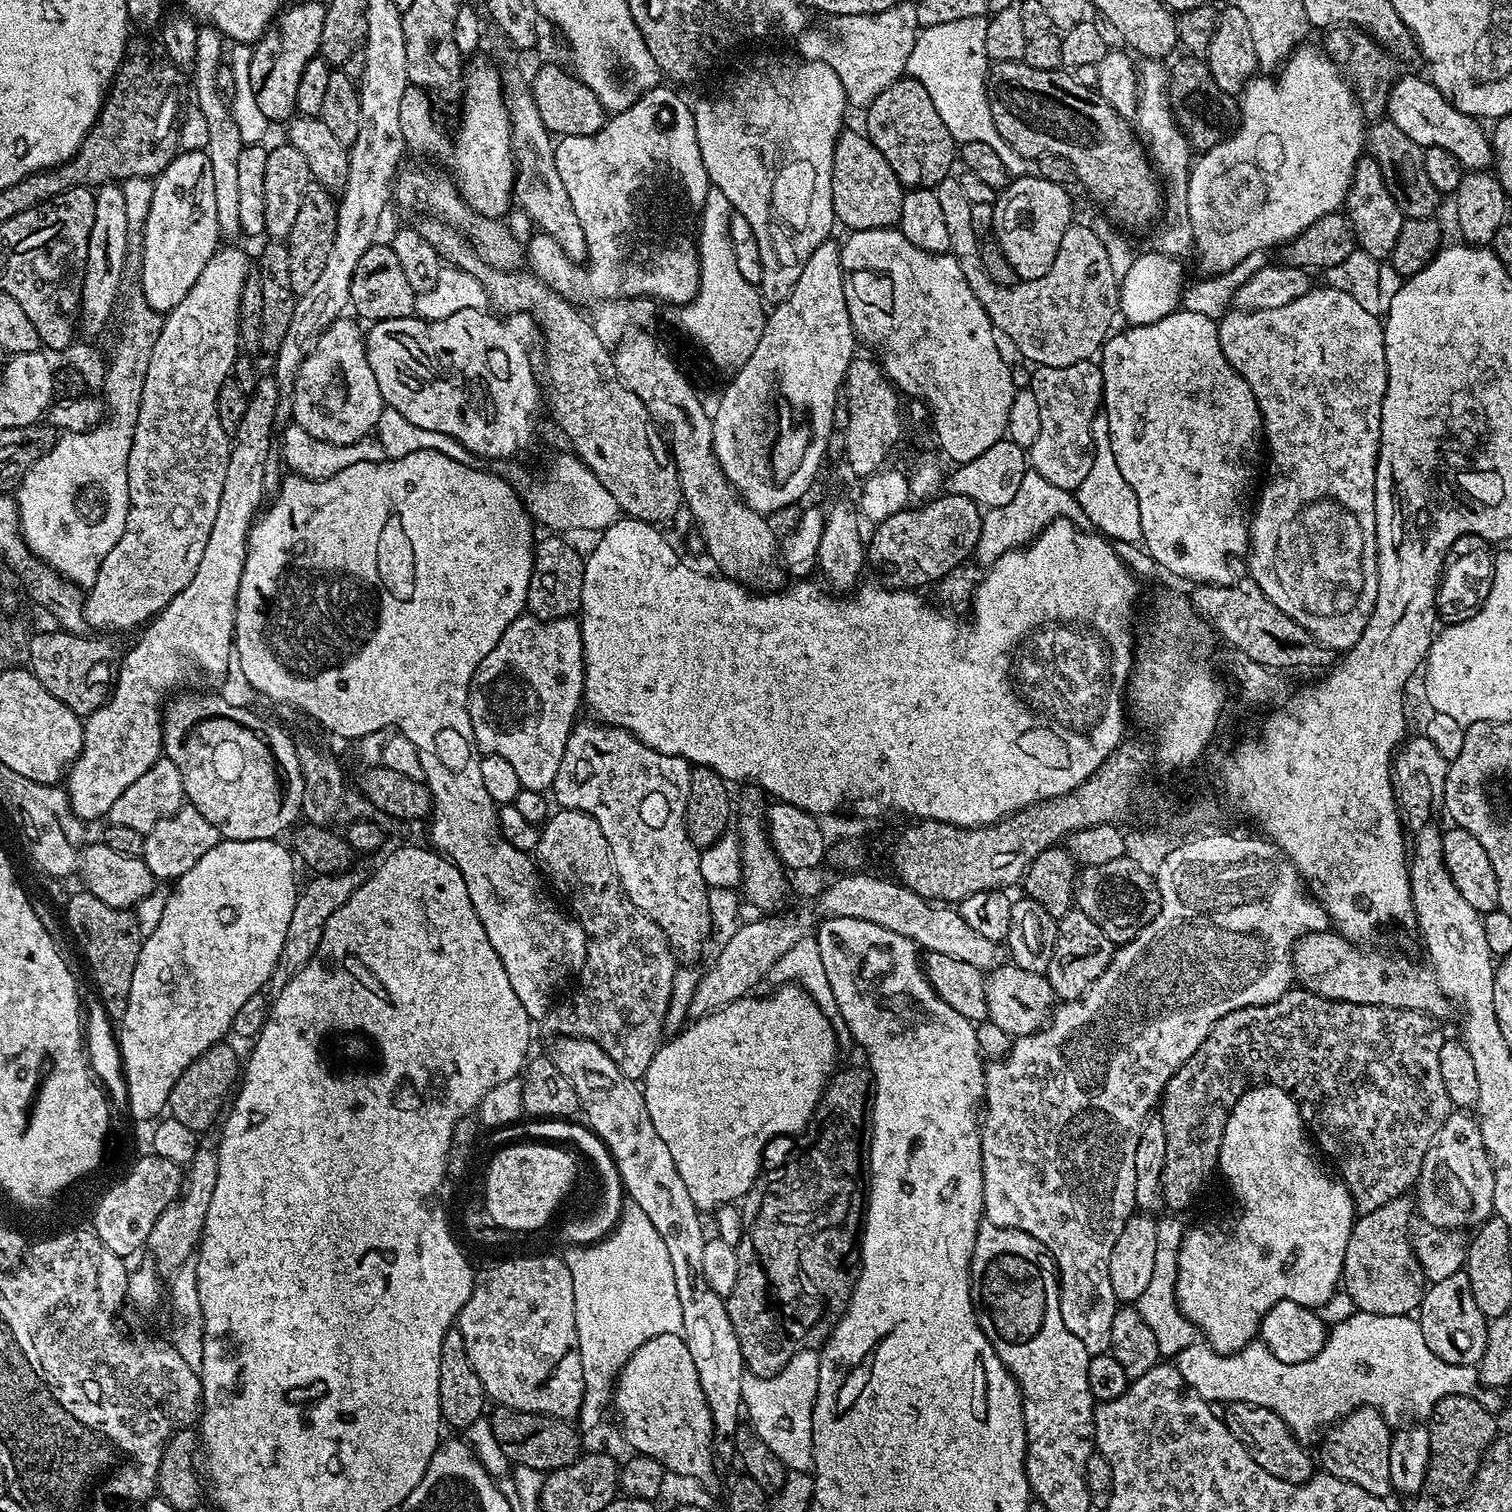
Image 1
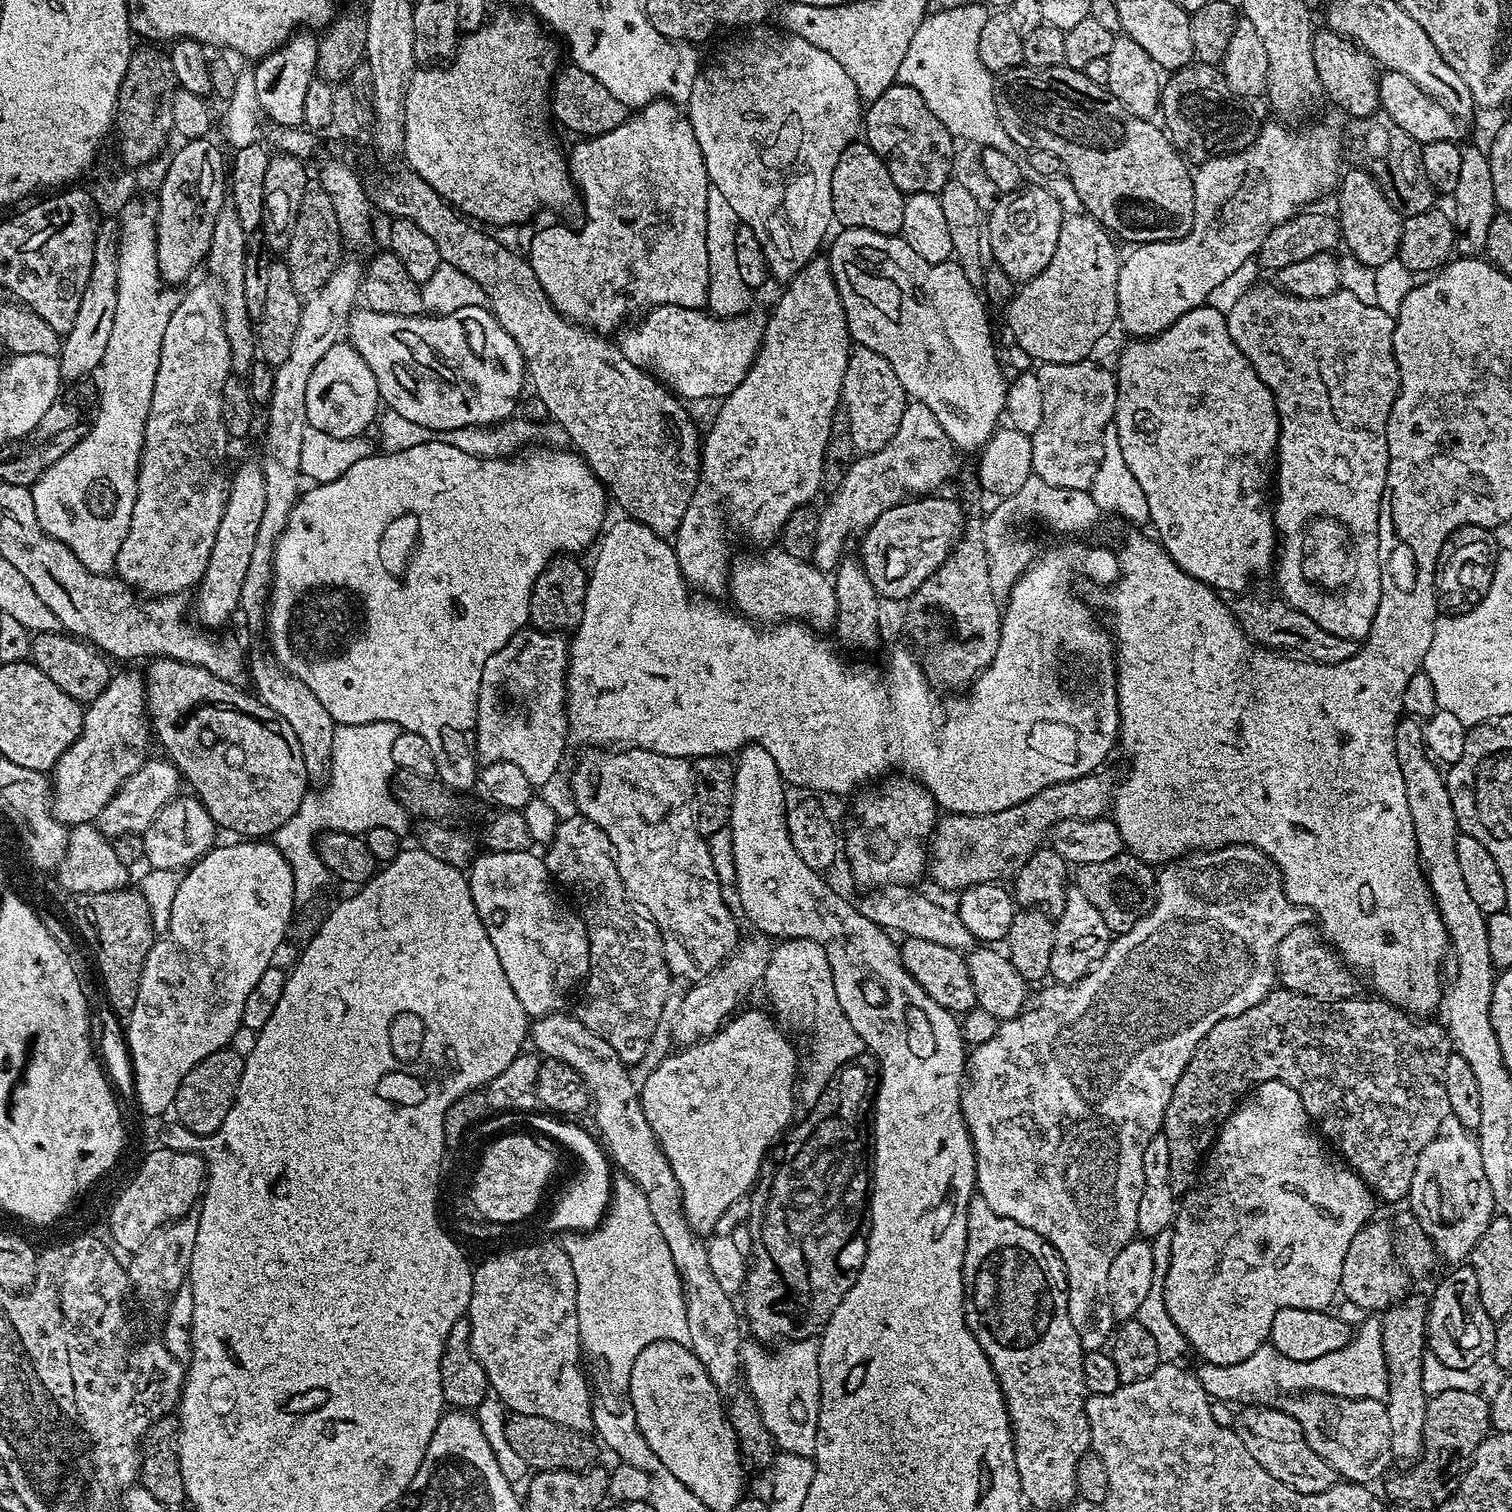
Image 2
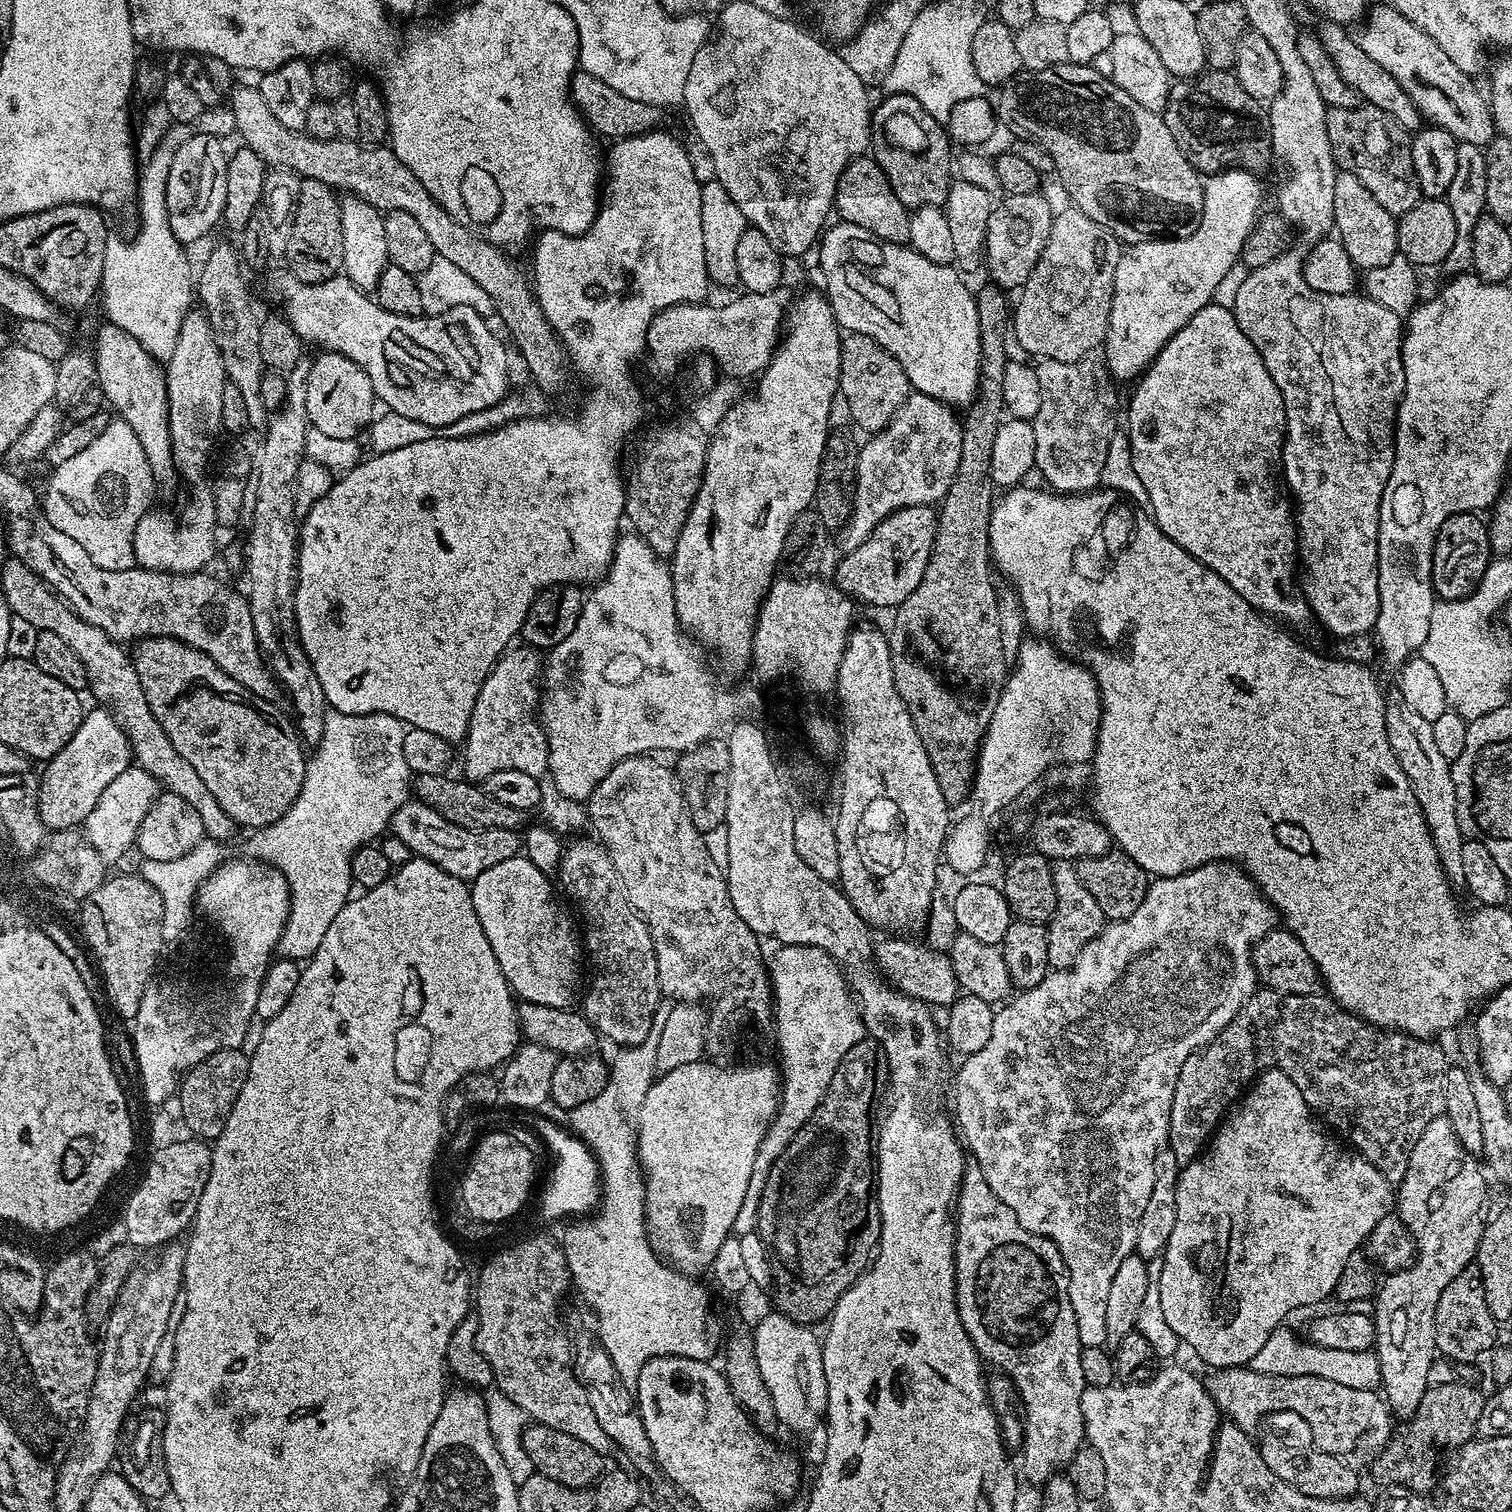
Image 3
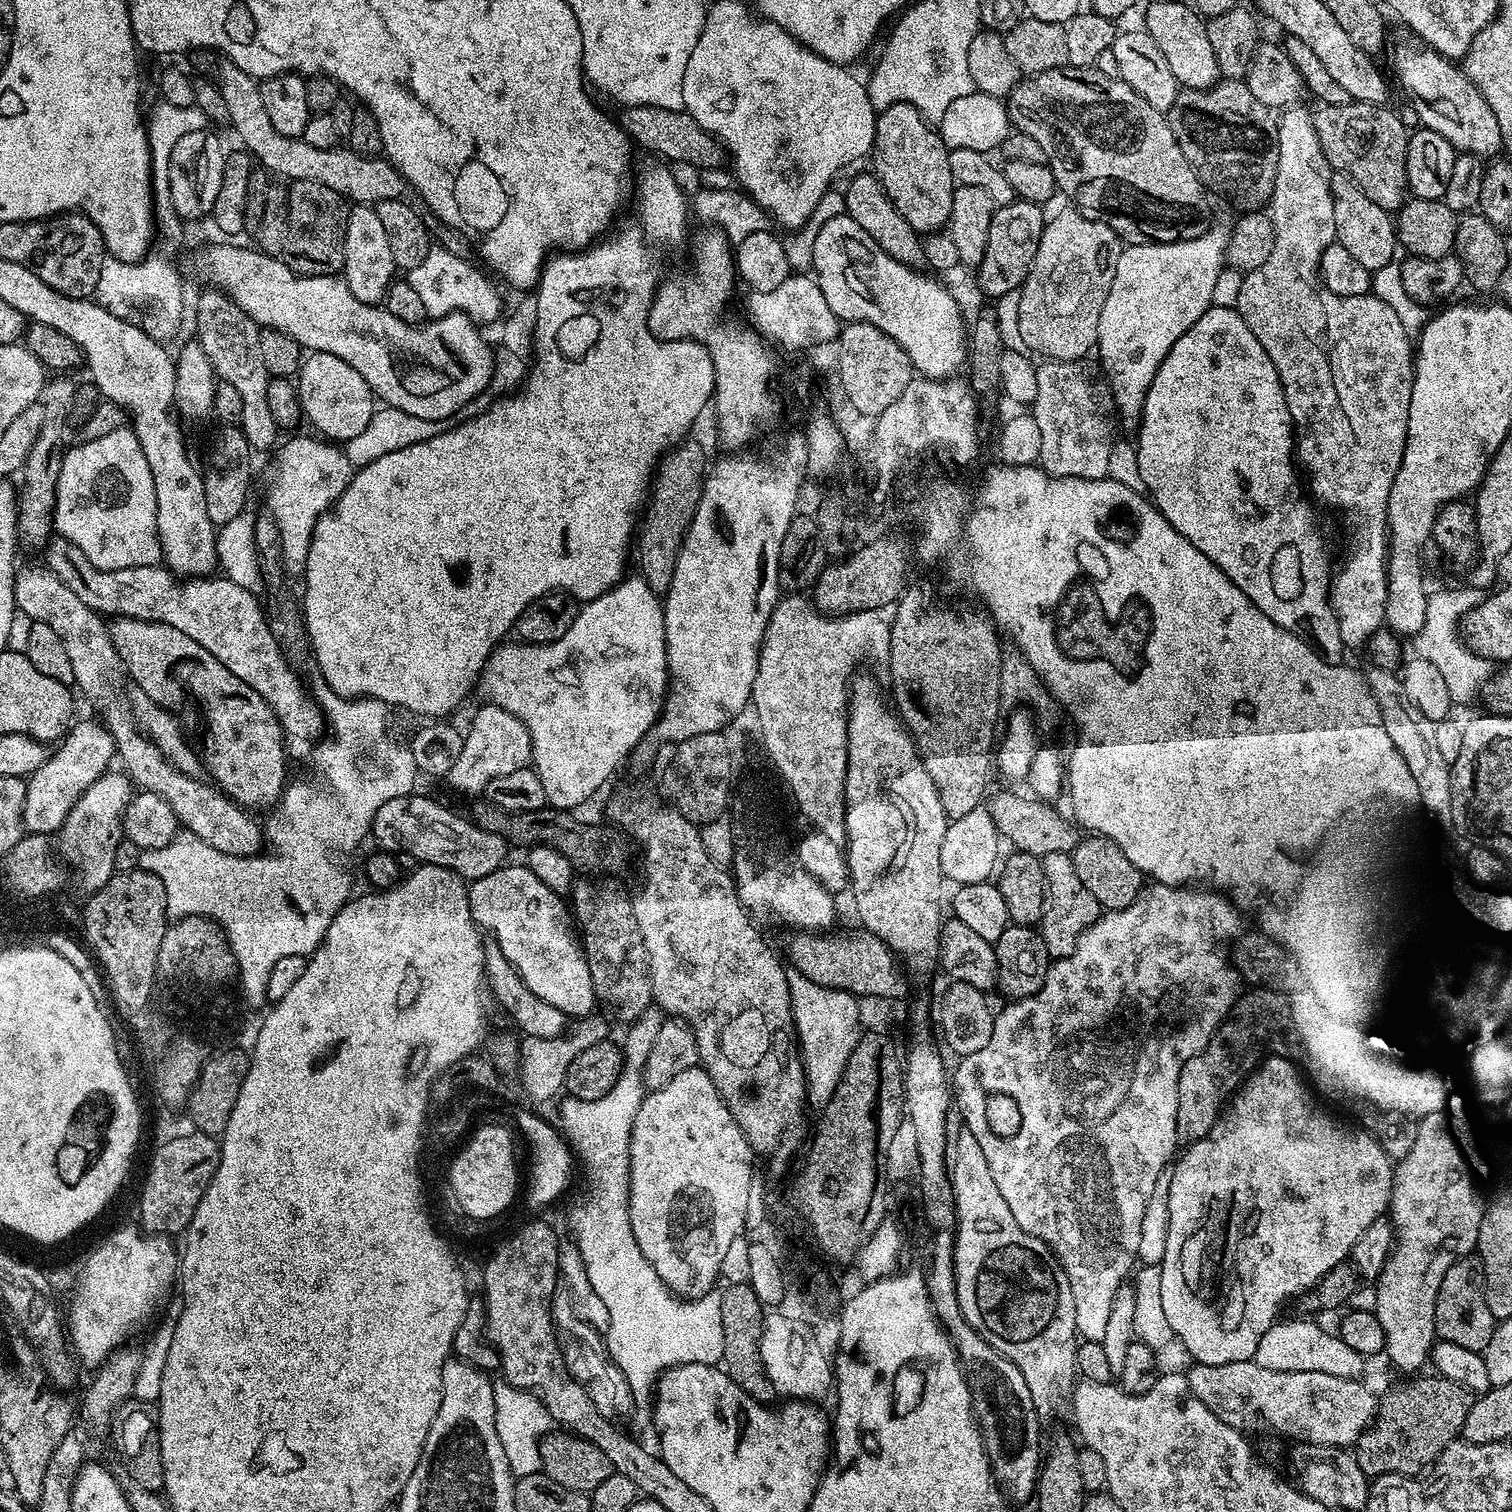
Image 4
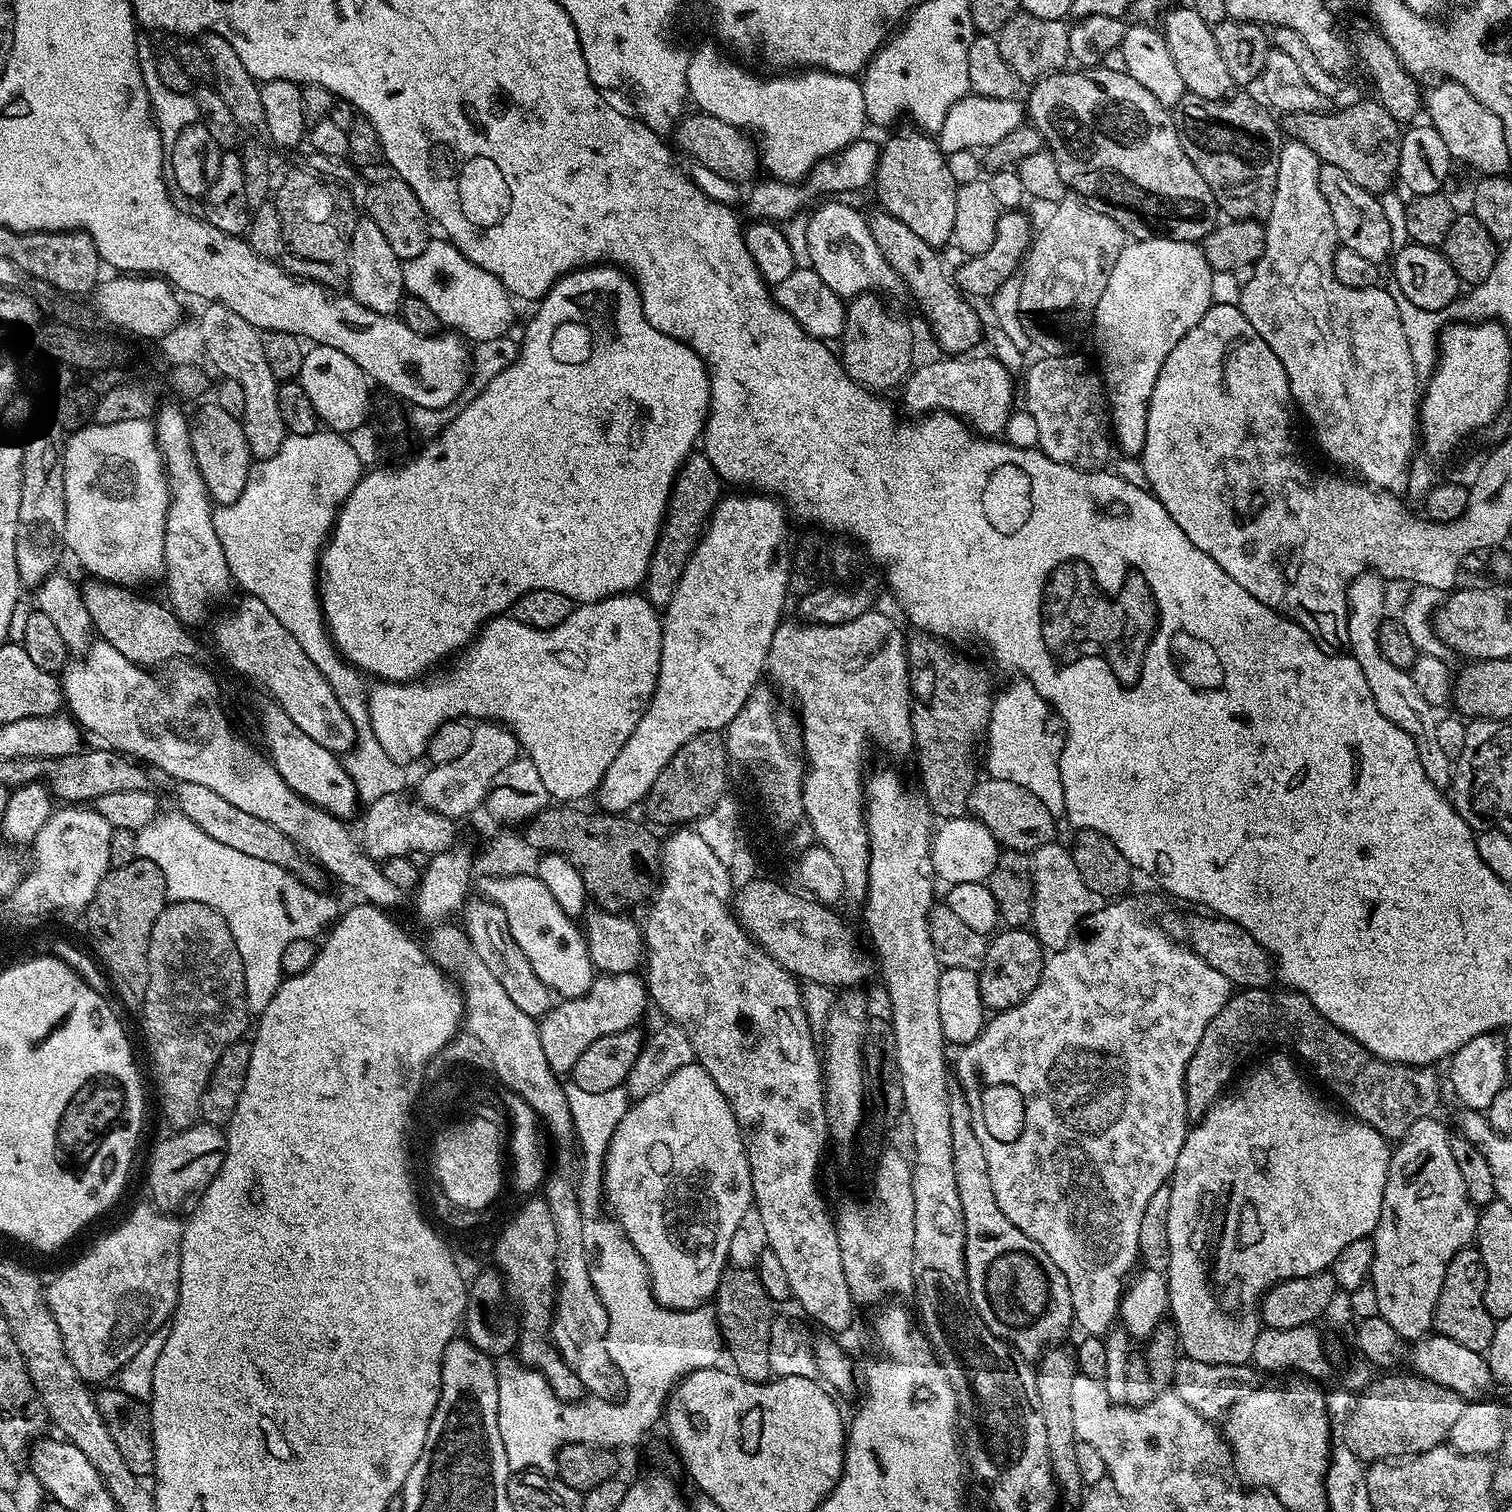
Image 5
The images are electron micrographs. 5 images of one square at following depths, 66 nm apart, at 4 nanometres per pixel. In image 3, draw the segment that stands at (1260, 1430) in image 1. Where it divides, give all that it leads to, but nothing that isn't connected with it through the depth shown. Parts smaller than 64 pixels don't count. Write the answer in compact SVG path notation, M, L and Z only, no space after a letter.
M1280 1412L1265 1416L1259 1433L1260 1440L1258 1436L1262 1462L1266 1462L1266 1466L1270 1466L1270 1470L1278 1474L1278 1478L1282 1478L1286 1486L1294 1486L1298 1494L1323 1500L1347 1500L1348 1497L1357 1495L1361 1491L1358 1472L1333 1454L1326 1454L1312 1447L1307 1439L1296 1440L1296 1432L1292 1428L1300 1430L1304 1427L1304 1421L1296 1413Z

